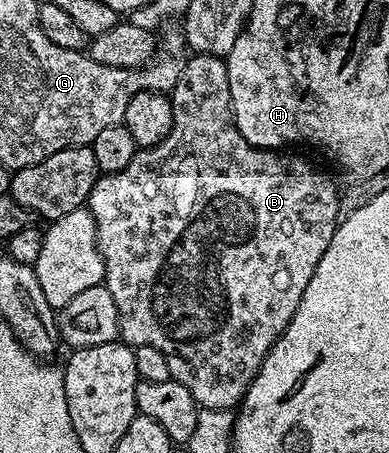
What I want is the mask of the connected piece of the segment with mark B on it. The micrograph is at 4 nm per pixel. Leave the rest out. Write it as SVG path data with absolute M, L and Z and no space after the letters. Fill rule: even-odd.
M193 54L185 62L182 77L178 77L178 85L174 85L170 98L174 109L174 125L168 136L158 145L137 150L126 169L101 174L86 206L96 222L96 240L104 262L103 286L110 289L114 305L118 305L119 338L133 349L154 345L154 349L166 357L172 378L190 389L197 407L206 411L232 411L239 408L240 400L248 392L262 361L286 325L290 325L302 301L302 293L306 293L306 285L310 285L310 277L314 277L314 269L318 269L318 261L322 261L322 253L326 253L334 237L341 192L332 184L330 176L323 175L302 156L283 155L286 154L283 150L264 150L247 143L235 125L227 65L221 56Z

